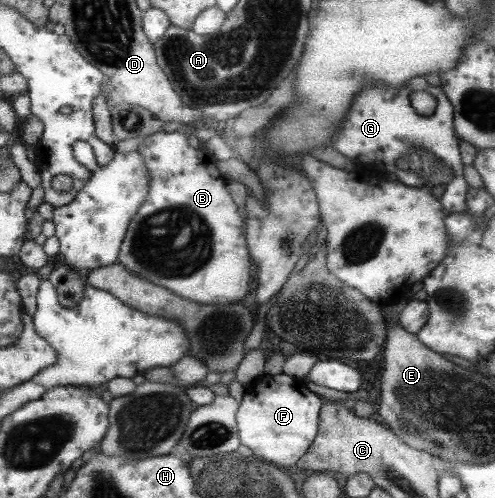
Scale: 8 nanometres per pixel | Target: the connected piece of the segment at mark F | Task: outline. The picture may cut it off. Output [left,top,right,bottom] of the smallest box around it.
[236,373,322,468]

